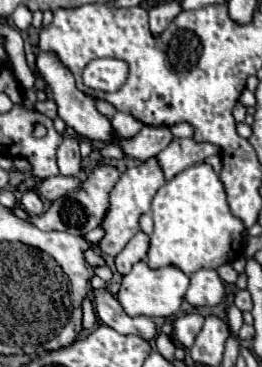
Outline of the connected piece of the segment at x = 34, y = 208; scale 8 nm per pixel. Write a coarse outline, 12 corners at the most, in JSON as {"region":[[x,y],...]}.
{"region":[[35,191],[21,197],[29,215],[43,213],[43,201]]}

